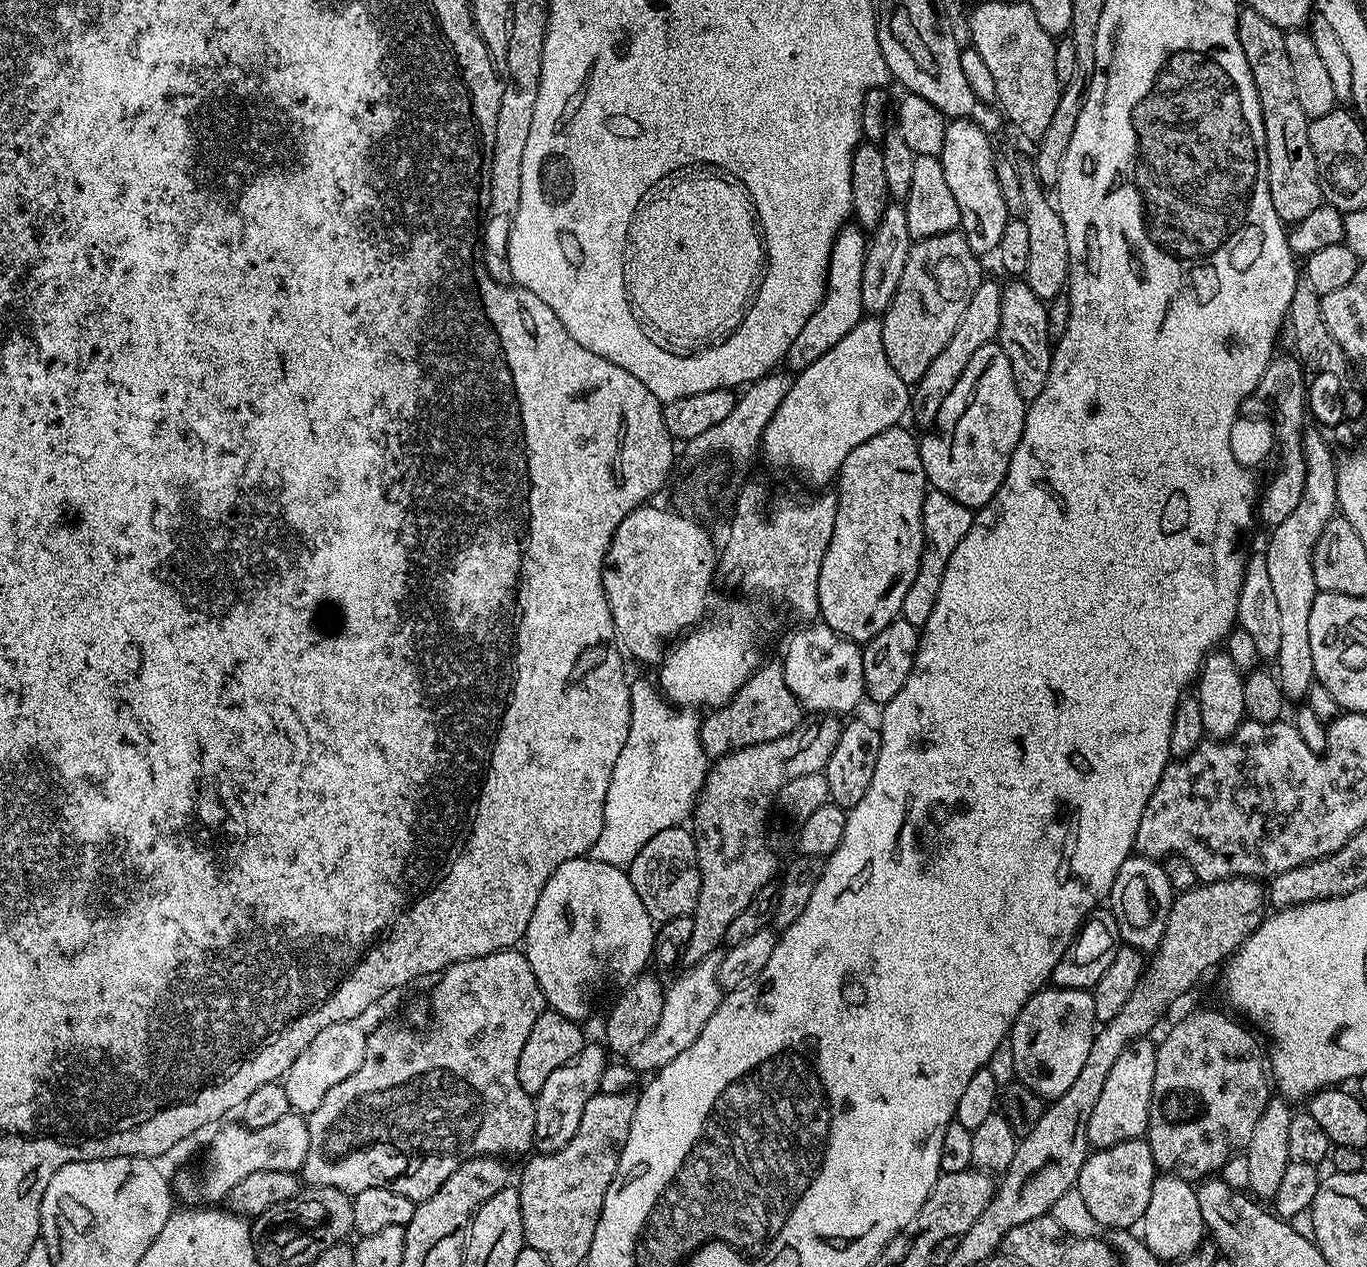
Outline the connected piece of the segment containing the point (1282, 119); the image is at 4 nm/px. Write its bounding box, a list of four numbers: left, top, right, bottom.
[1236,7,1324,226]

